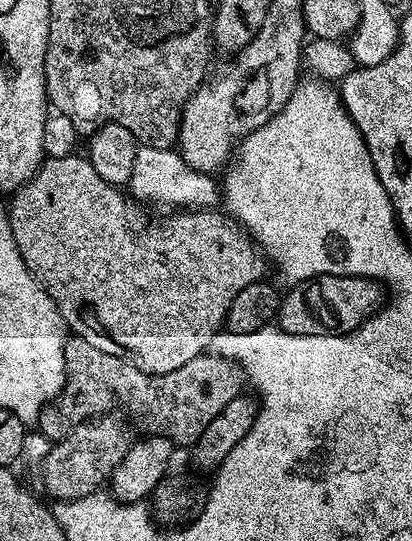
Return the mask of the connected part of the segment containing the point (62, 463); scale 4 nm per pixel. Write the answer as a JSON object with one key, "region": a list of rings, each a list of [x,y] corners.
{"region":[[[118,415],[93,417],[75,425],[66,438],[51,444],[46,456],[41,458],[42,485],[48,496],[55,497],[55,502],[75,501],[101,490],[107,484],[110,474],[136,440],[131,422],[125,416],[116,416]]]}

